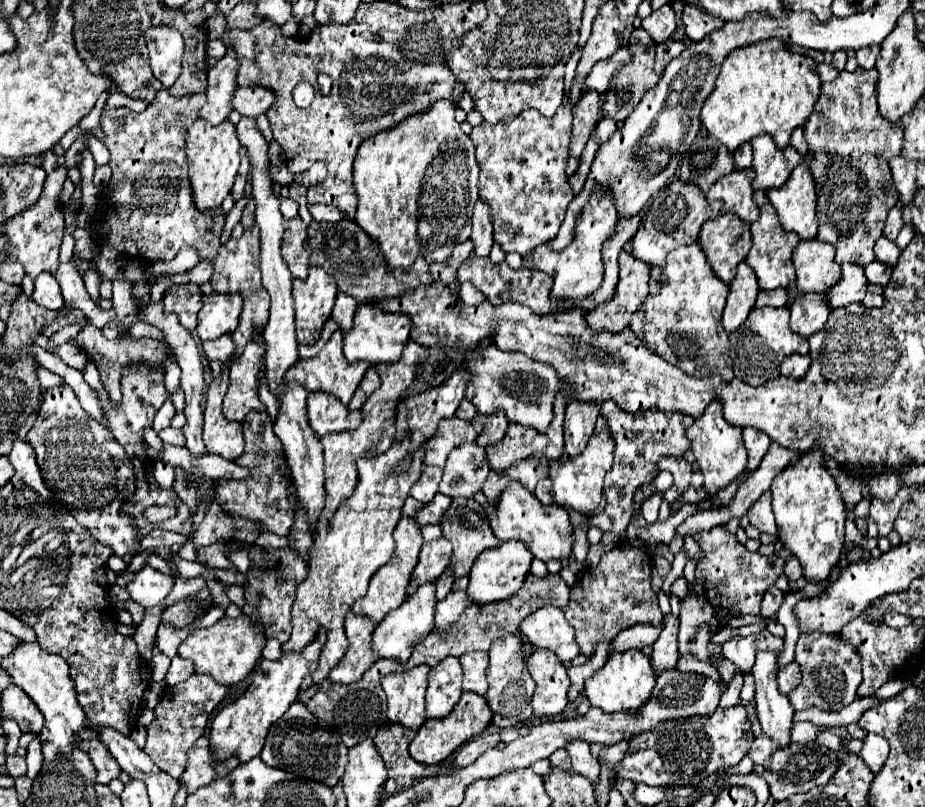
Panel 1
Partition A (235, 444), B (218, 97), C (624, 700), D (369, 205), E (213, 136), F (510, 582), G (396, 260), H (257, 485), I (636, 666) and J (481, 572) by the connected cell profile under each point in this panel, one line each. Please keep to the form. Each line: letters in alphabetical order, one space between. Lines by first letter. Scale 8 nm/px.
A
B
C I
D G
E
F J
H

